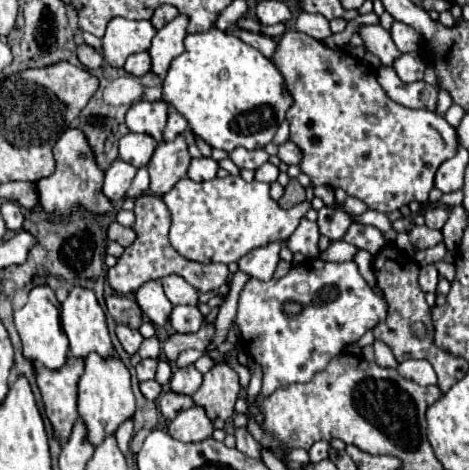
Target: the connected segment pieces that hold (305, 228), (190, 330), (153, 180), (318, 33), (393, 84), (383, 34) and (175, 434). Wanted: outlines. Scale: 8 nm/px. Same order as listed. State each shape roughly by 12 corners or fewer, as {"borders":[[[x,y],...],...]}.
{"borders":[[[304,218],[286,246],[306,258],[320,256],[318,224]],[[174,306],[170,324],[180,334],[202,328],[198,306]],[[182,136],[160,142],[146,166],[150,192],[170,192],[190,160]],[[300,12],[296,28],[316,40],[328,38],[322,14]],[[392,68],[378,82],[395,102],[436,111],[436,90],[423,80],[407,84]],[[380,24],[362,26],[360,36],[370,46],[396,46]],[[202,406],[178,412],[168,434],[180,442],[212,436],[212,422]]]}

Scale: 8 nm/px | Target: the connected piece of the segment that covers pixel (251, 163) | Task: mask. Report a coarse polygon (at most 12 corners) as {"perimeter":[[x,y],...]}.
{"perimeter":[[236,148],[230,152],[238,168],[258,170],[268,162],[266,150]]}

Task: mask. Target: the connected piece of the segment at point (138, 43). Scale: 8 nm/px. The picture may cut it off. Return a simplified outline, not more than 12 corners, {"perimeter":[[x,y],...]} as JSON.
{"perimeter":[[110,20],[104,60],[122,68],[130,54],[150,48],[150,20]]}

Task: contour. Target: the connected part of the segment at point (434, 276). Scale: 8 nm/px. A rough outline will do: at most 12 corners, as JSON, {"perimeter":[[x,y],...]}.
{"perimeter":[[434,264],[420,268],[420,288],[436,292],[438,270]]}

